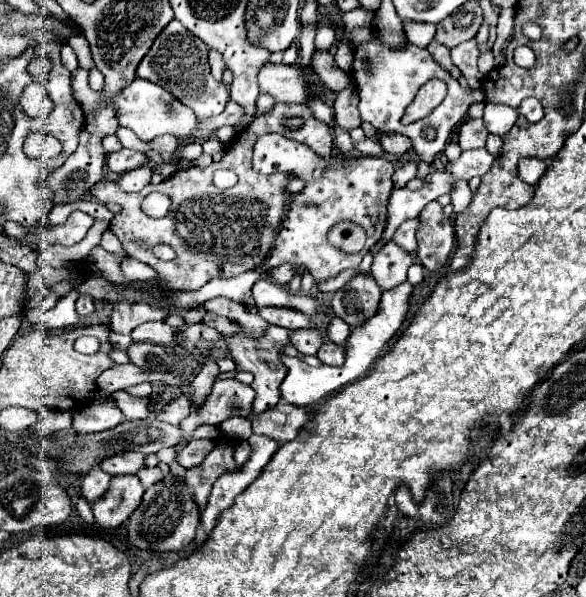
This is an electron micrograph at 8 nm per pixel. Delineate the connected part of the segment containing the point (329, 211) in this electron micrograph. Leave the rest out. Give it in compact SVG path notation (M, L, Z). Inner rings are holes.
M272 133L259 137L255 143L253 149L253 169L257 173L277 173L277 171L283 171L283 173L293 173L297 177L301 177L305 181L305 189L301 193L297 193L289 205L289 213L285 215L285 221L281 223L281 231L275 239L275 247L269 255L269 259L265 261L263 269L273 269L281 263L293 263L293 265L303 265L311 271L313 279L317 283L323 283L323 281L329 281L333 279L335 275L339 275L343 269L351 267L351 269L357 269L363 255L381 239L383 235L383 229L385 229L385 221L387 221L387 199L389 199L389 193L393 191L393 171L395 167L391 165L389 159L385 157L349 157L349 159L343 159L343 157L331 157L329 161L321 159L317 153L313 153L309 147L293 141L293 139L287 139L284 135ZM341 221L351 221L351 223L359 223L365 233L367 233L367 243L365 243L365 249L355 253L355 255L345 255L343 251L337 251L333 249L329 243L327 243L327 233L331 227L335 227L335 223L341 223Z

